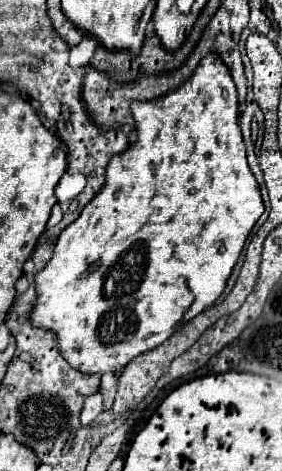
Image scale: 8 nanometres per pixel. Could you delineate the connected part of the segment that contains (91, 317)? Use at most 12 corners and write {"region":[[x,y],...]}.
{"region":[[209,52],[35,276],[33,326],[121,372],[225,290],[263,214]]}

